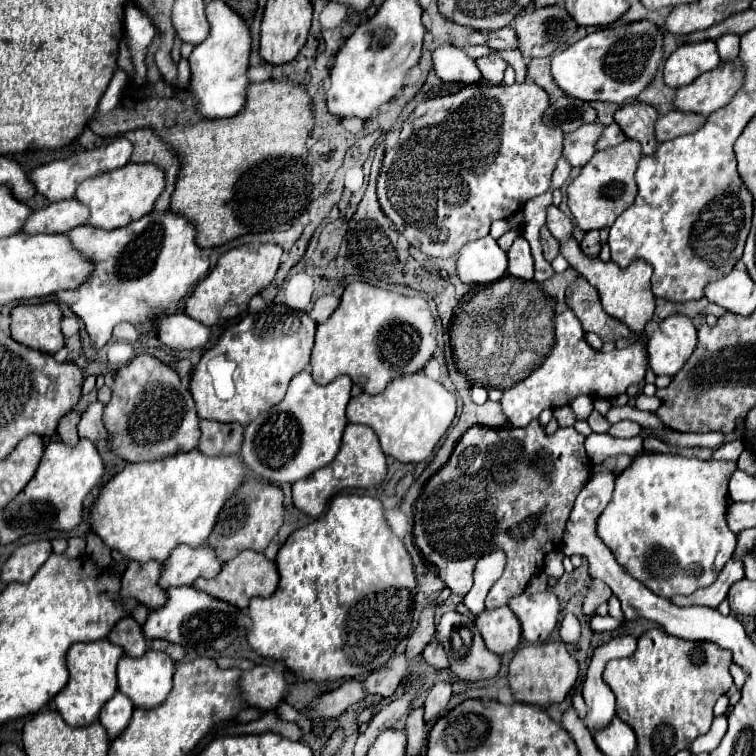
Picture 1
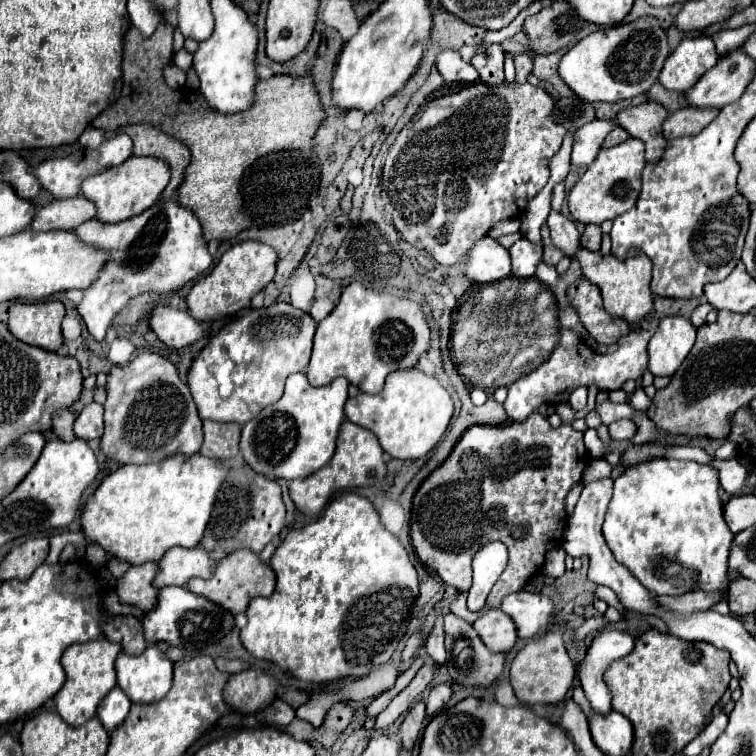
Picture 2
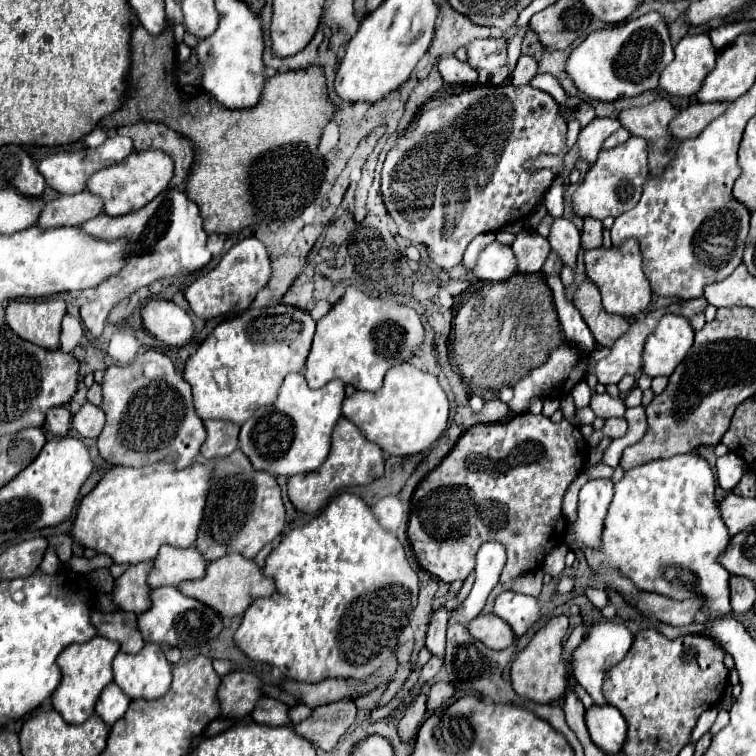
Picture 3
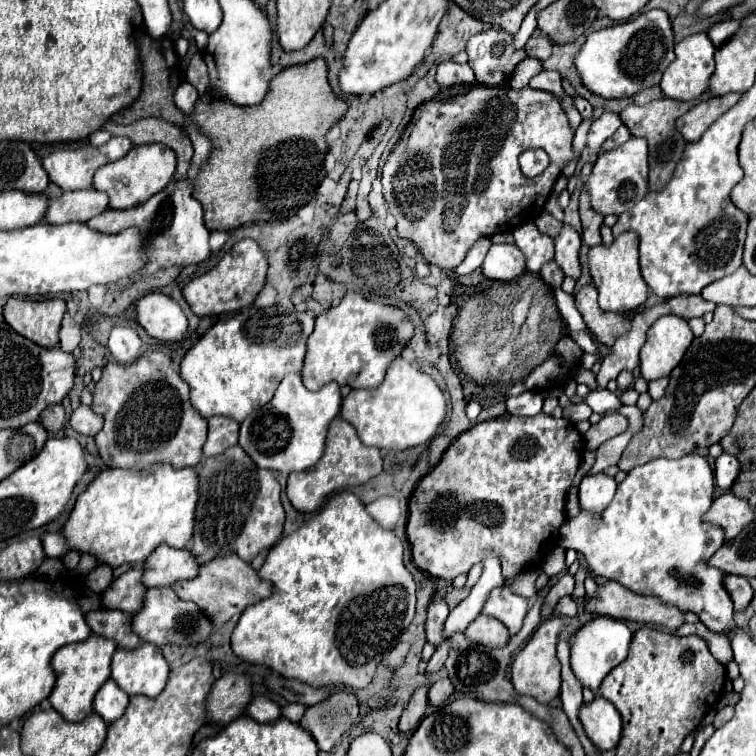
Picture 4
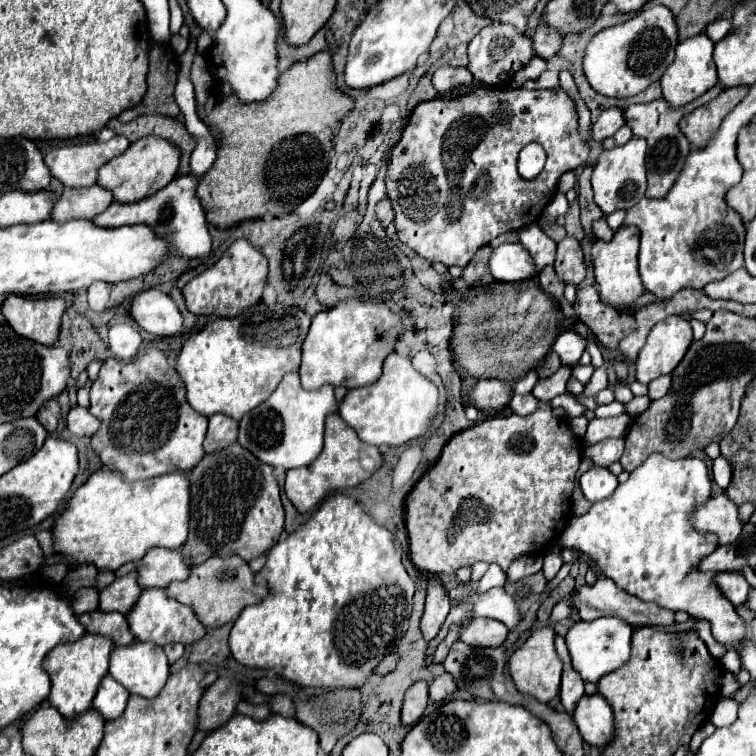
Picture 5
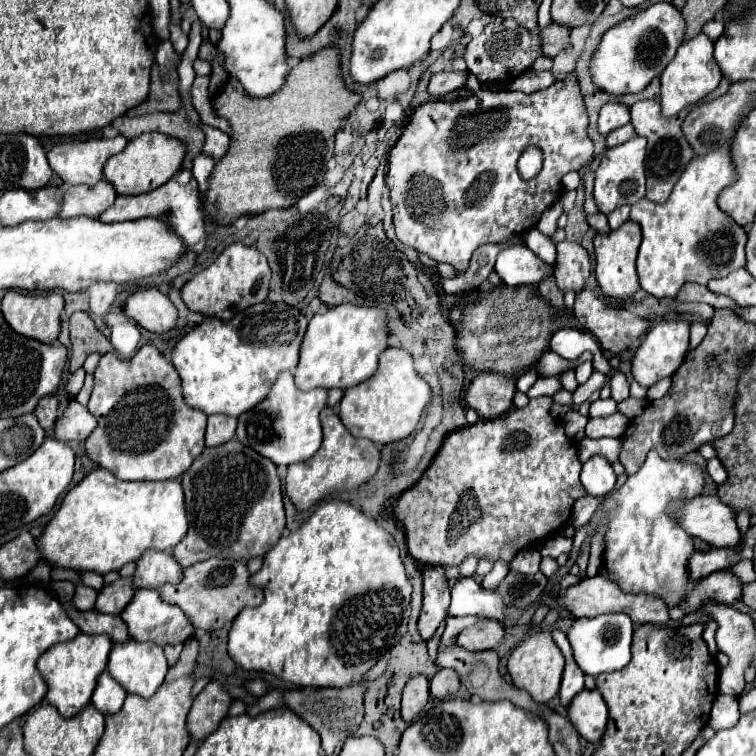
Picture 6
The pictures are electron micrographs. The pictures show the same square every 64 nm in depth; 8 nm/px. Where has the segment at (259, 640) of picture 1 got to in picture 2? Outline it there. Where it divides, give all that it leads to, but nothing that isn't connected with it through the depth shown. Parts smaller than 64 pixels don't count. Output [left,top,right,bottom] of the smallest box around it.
[240,494,418,684]

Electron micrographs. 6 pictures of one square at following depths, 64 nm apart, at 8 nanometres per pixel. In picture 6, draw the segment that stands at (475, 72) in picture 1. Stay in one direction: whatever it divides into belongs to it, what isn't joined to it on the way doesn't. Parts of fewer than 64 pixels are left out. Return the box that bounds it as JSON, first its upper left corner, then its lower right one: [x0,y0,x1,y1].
[428,68,468,98]

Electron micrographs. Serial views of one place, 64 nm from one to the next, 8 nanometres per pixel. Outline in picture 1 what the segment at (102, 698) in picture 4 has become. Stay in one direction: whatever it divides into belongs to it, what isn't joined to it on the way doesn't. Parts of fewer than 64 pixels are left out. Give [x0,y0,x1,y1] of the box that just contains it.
[100,692,134,740]

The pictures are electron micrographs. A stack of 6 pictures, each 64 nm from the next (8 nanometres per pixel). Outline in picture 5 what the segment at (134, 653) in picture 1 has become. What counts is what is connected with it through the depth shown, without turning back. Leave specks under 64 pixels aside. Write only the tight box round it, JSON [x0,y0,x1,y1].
[78,610,136,646]

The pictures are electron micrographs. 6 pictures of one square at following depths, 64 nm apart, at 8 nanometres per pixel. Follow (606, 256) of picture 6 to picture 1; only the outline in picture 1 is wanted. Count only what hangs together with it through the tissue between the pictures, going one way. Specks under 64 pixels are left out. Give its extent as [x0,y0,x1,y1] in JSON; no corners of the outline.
[560,238,654,338]

